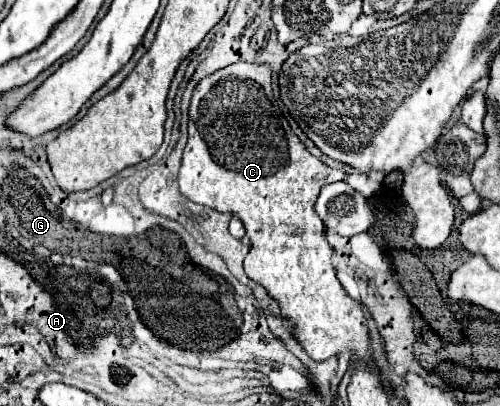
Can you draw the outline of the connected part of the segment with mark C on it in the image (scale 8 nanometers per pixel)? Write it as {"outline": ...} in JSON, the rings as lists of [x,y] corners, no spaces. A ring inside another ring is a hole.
{"outline":[[[236,62],[236,64],[230,64],[226,68],[220,68],[212,74],[208,74],[206,78],[202,78],[196,88],[194,88],[194,94],[192,94],[192,100],[190,100],[190,108],[188,108],[188,142],[186,142],[186,148],[184,148],[184,154],[182,154],[182,166],[178,170],[178,186],[180,186],[180,194],[186,196],[188,200],[196,202],[196,204],[202,204],[202,206],[208,206],[212,210],[218,210],[218,212],[230,212],[234,216],[238,216],[246,228],[246,236],[250,238],[250,252],[244,260],[244,272],[250,280],[254,280],[256,284],[260,284],[270,298],[274,298],[278,304],[280,304],[280,314],[282,318],[290,320],[294,324],[292,328],[292,338],[308,352],[310,358],[314,360],[328,360],[330,356],[340,356],[342,352],[348,352],[350,354],[350,360],[352,362],[366,362],[368,356],[370,356],[370,336],[368,336],[368,322],[364,318],[364,312],[360,308],[358,302],[354,302],[346,290],[340,286],[338,278],[336,278],[336,270],[332,266],[332,256],[334,256],[334,248],[326,242],[324,238],[324,226],[322,226],[322,220],[318,218],[316,210],[314,210],[314,202],[320,194],[320,188],[324,184],[330,184],[330,182],[338,182],[338,180],[344,180],[346,174],[344,170],[336,170],[336,168],[330,168],[326,166],[322,160],[318,160],[316,156],[312,156],[306,146],[298,140],[298,136],[292,132],[286,116],[282,114],[282,108],[280,104],[276,102],[274,94],[272,94],[272,70],[268,64],[254,64],[254,62]]]}

